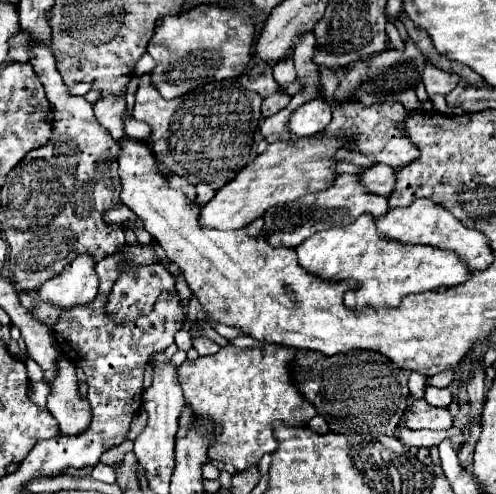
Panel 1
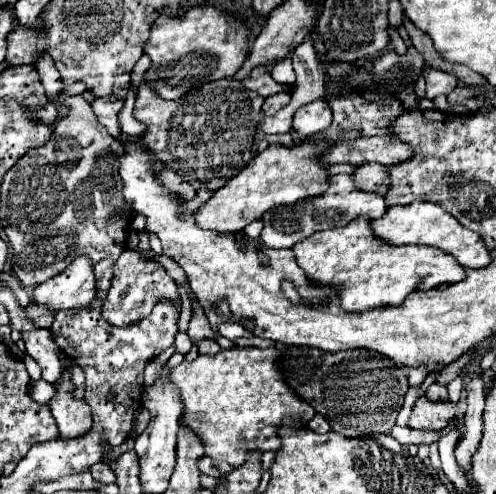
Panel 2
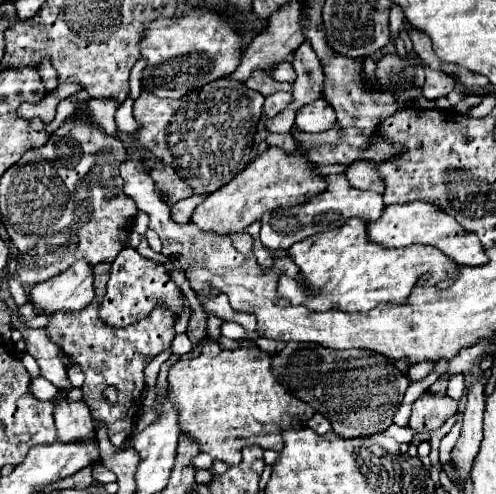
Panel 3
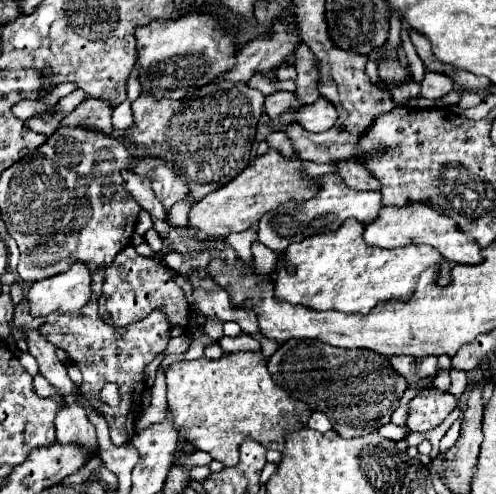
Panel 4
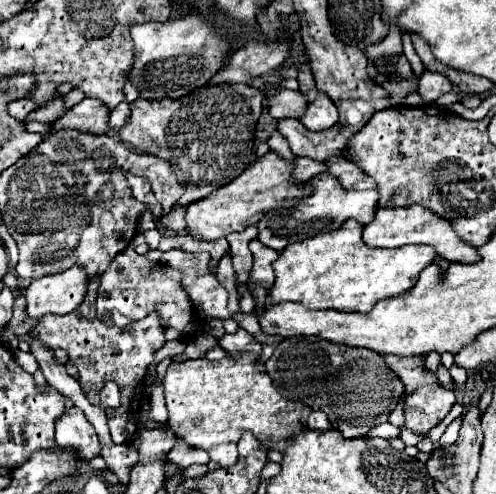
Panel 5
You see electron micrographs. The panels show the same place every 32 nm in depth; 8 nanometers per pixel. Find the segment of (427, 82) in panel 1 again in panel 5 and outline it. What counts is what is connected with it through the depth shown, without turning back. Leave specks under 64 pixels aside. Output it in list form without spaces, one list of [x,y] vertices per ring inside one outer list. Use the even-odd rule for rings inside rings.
[[[422,72],[420,76],[420,82],[418,82],[418,92],[422,96],[422,100],[426,102],[434,102],[438,100],[442,94],[450,92],[452,90],[452,84],[448,78],[444,78],[442,74],[436,74],[436,72]]]

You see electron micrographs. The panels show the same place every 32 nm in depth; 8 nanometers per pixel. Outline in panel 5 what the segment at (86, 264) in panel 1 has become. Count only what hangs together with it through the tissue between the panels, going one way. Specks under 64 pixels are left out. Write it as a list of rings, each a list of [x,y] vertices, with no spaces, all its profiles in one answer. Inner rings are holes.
[[[72,266],[62,274],[32,280],[24,290],[26,314],[34,320],[46,314],[68,314],[84,300],[86,286],[86,272],[78,266]]]

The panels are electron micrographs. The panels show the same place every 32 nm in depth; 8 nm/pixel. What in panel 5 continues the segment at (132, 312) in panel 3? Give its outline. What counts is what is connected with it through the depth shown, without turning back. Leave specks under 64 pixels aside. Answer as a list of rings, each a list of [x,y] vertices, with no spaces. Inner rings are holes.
[[[128,246],[100,276],[100,288],[96,296],[96,312],[100,322],[108,326],[128,326],[146,318],[150,312],[156,312],[164,328],[174,328],[180,332],[180,338],[190,340],[198,332],[198,322],[194,324],[194,304],[180,286],[180,280],[182,274],[178,270],[160,262],[150,262],[136,254],[134,246]]]

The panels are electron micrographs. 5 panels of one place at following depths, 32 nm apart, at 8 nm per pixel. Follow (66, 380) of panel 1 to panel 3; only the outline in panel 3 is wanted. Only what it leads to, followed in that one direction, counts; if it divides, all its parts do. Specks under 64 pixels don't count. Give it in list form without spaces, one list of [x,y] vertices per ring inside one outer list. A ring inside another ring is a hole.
[[[58,394],[60,398],[56,402],[56,430],[58,430],[58,442],[84,442],[96,436],[90,410],[88,406],[80,402],[68,402],[64,394]]]

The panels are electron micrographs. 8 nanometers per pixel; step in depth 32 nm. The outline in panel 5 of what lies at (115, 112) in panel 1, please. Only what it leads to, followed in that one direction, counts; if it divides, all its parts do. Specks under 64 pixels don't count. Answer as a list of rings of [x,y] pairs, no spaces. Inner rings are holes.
[[[84,98],[74,108],[70,108],[62,118],[50,122],[50,132],[58,132],[60,128],[76,128],[82,132],[102,134],[108,130],[108,108],[98,100]]]

